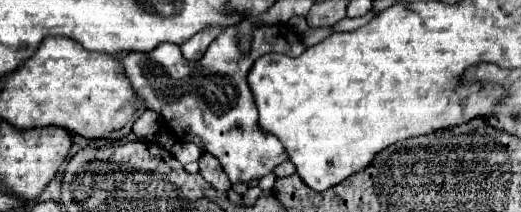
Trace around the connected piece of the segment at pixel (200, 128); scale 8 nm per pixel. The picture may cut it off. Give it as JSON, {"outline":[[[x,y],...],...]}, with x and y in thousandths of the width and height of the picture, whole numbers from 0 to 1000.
{"outline":[[[532,113],[532,123],[497,123],[493,142],[486,142],[478,245],[463,236],[459,151],[432,142],[432,160],[420,160],[401,208],[393,264],[382,292],[359,292],[347,264],[344,217],[321,208],[321,198],[301,217],[294,245],[282,245],[282,255],[274,255],[274,245],[236,255],[232,292],[240,311],[244,368],[255,387],[255,415],[259,415],[263,453],[271,453],[278,472],[282,509],[305,528],[309,557],[317,566],[317,585],[328,604],[328,623],[344,660],[370,670],[386,708],[409,726],[424,764],[424,783],[436,811],[443,868],[451,868],[451,858],[482,858],[482,849],[493,849],[501,830],[512,830],[516,811],[524,811],[528,783],[555,755],[555,736],[547,726],[547,698],[539,689],[536,651],[524,651],[524,632],[509,632],[509,613],[501,613],[493,594],[493,500],[486,481],[486,434],[478,425],[478,387],[474,387],[474,349],[486,321],[486,292],[497,264],[516,255],[516,245],[574,264],[574,255],[582,255],[582,236],[585,236],[585,217],[582,217],[574,160],[562,132],[555,151],[547,132],[547,113]]]}

